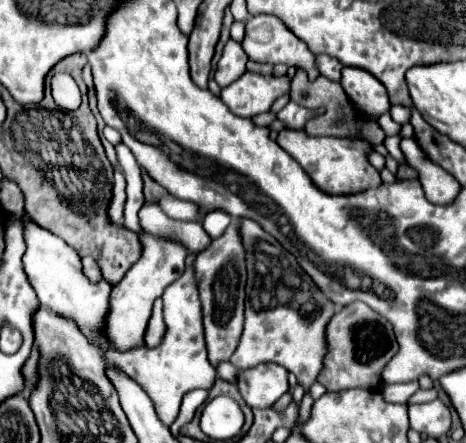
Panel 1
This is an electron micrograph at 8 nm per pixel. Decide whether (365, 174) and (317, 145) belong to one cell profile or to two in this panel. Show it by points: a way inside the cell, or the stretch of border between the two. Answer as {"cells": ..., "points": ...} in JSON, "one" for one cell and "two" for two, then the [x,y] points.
{"cells":"one","points":[[348,158],[336,145]]}

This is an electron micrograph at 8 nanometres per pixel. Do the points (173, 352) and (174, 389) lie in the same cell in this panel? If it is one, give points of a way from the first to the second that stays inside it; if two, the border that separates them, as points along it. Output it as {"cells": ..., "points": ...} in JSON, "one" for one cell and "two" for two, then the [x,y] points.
{"cells":"one","points":[[175,371]]}

